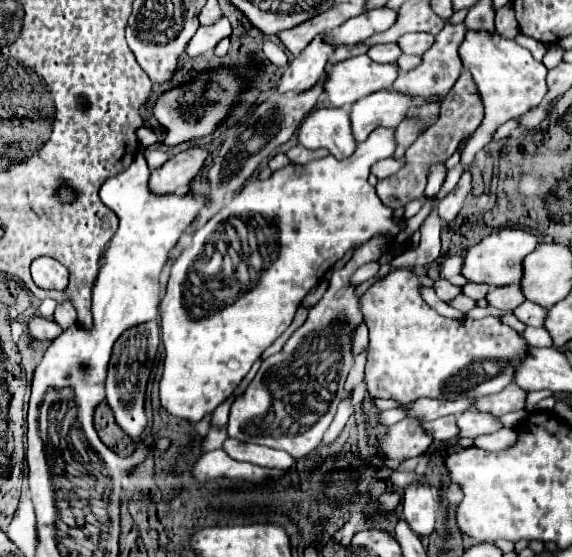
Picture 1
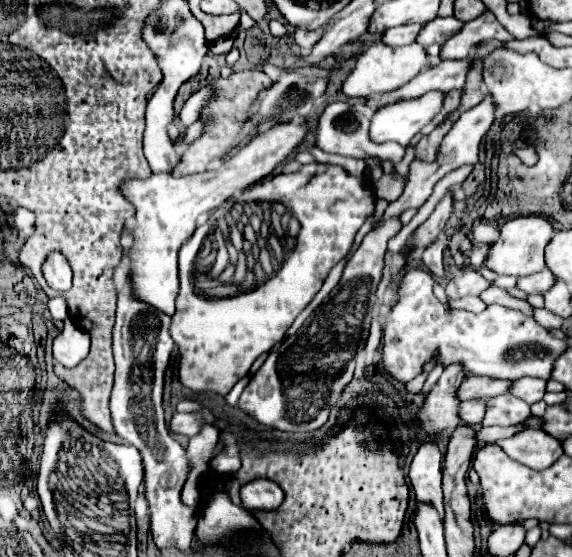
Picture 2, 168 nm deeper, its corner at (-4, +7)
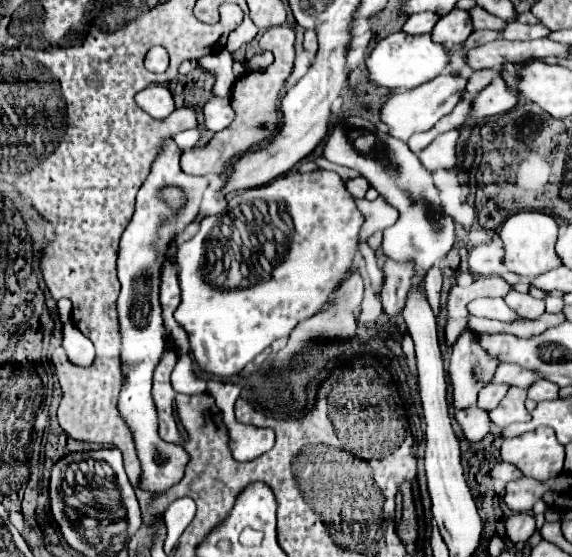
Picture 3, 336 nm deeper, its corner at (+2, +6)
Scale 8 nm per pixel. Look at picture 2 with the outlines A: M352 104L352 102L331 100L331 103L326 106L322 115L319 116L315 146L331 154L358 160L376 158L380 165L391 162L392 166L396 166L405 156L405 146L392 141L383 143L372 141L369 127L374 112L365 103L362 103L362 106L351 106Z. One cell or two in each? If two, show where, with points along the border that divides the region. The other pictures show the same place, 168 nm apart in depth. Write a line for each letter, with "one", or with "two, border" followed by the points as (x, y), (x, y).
A: one

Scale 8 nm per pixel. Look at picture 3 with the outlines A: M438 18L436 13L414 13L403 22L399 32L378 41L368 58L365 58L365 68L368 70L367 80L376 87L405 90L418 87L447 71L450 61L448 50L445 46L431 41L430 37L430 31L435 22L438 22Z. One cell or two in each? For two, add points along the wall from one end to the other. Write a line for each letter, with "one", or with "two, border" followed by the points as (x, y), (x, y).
A: two, border (399, 32), (414, 34), (429, 34)

